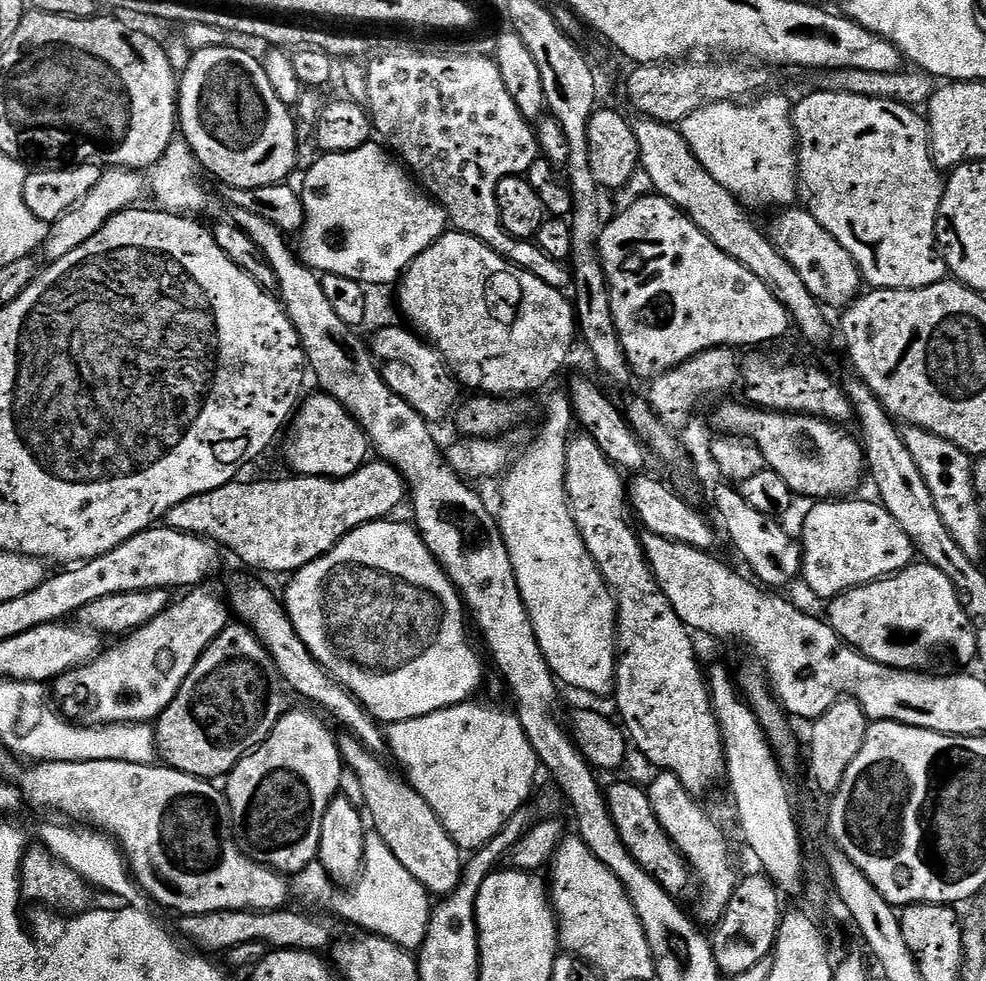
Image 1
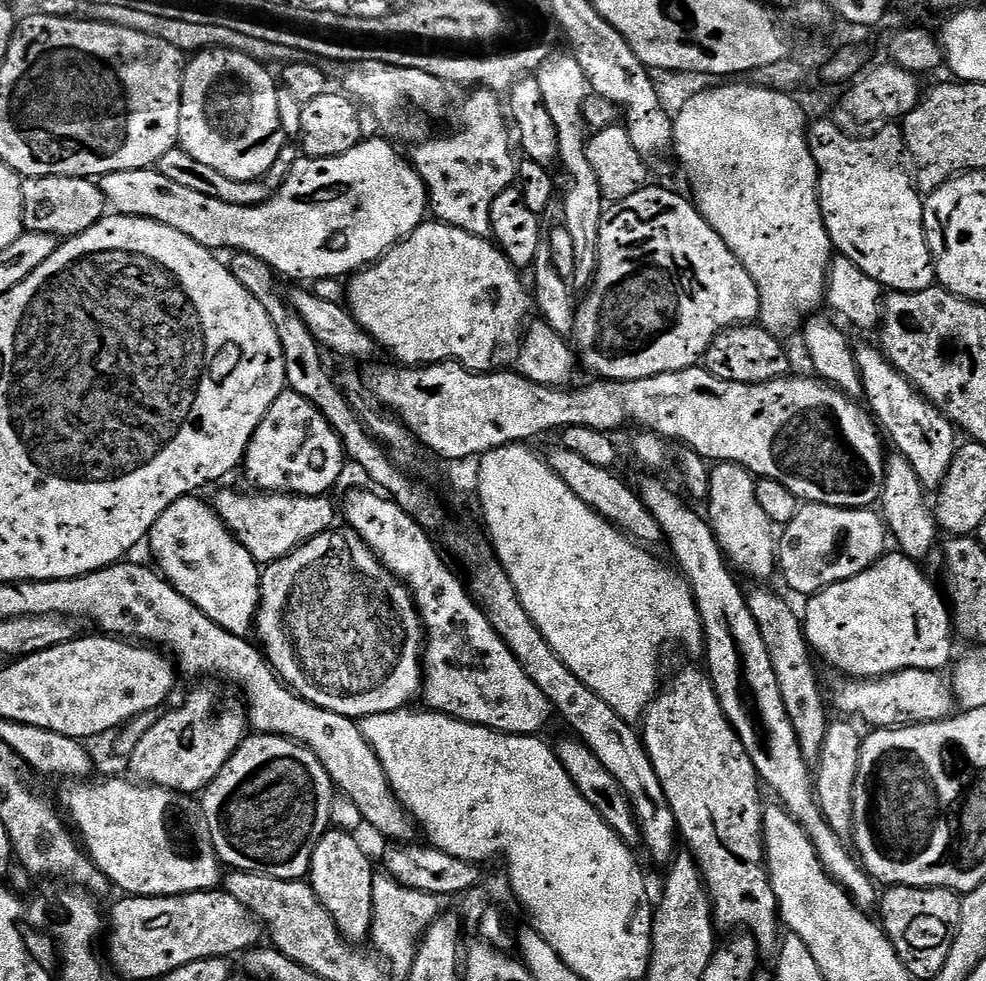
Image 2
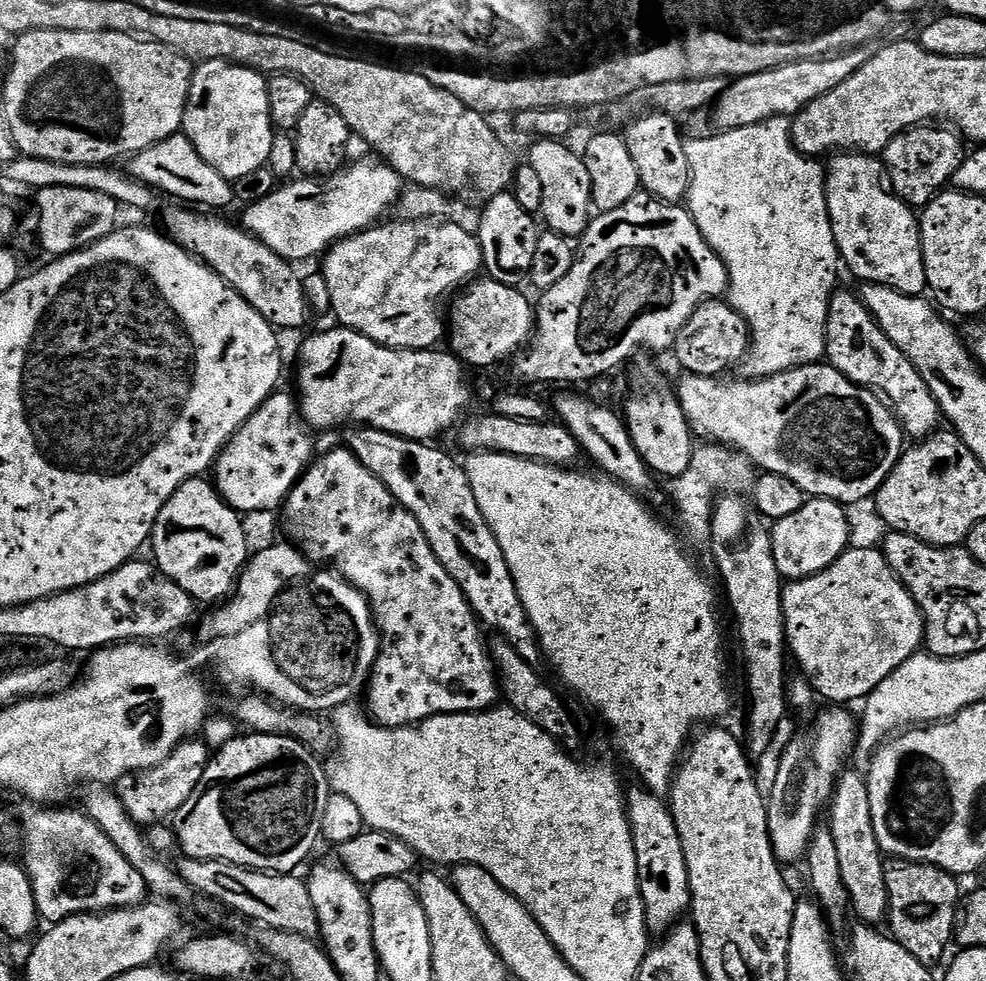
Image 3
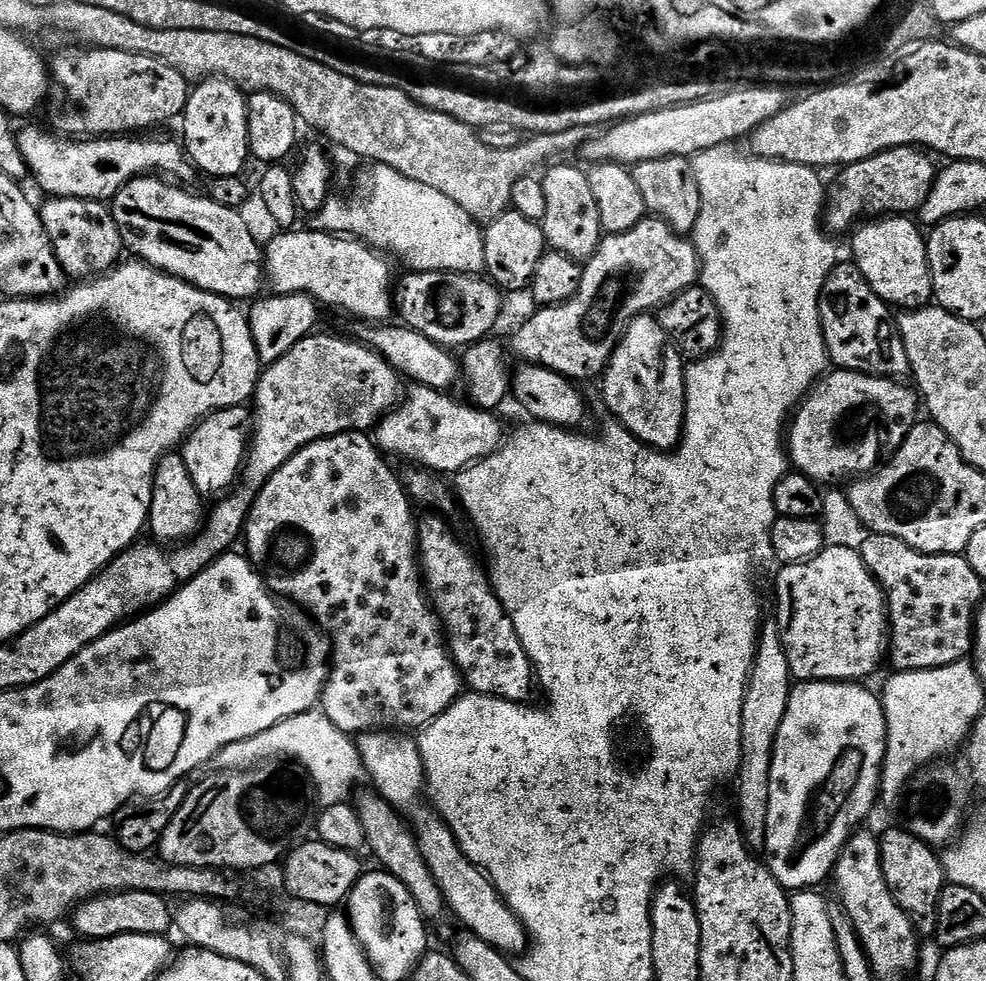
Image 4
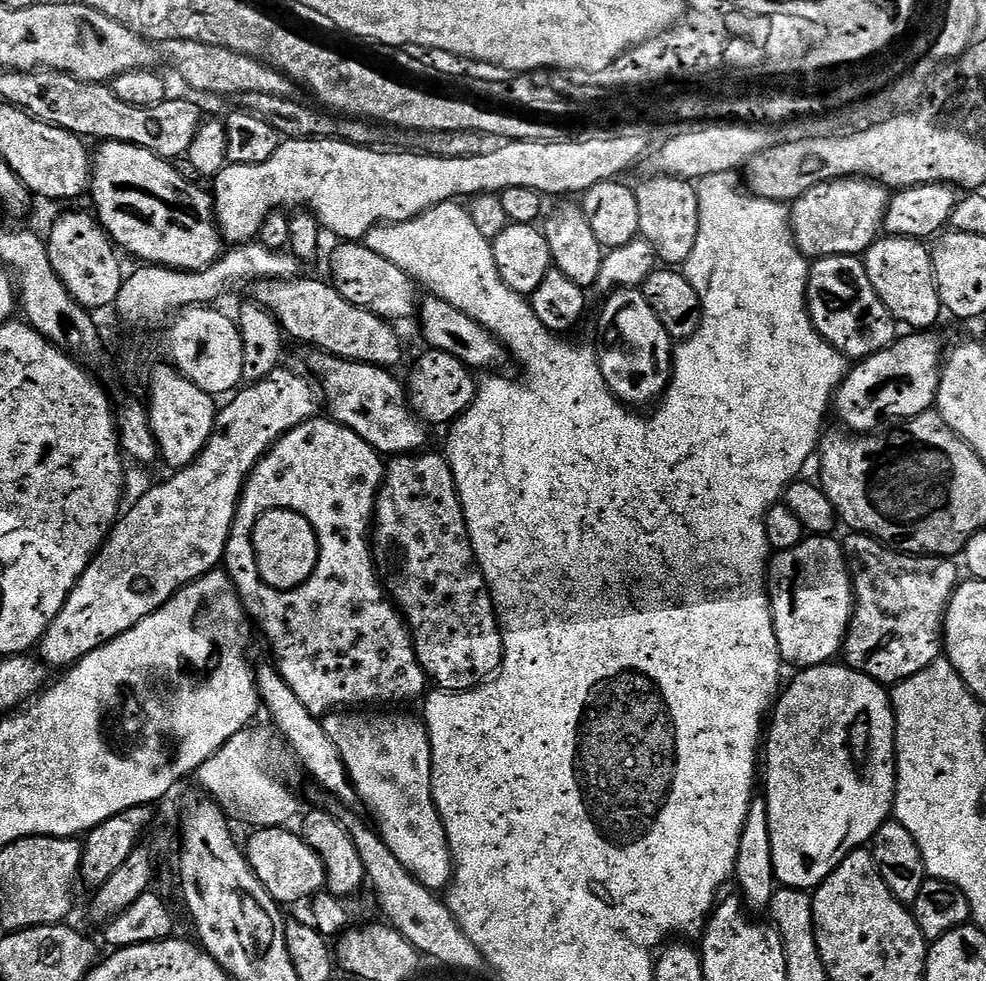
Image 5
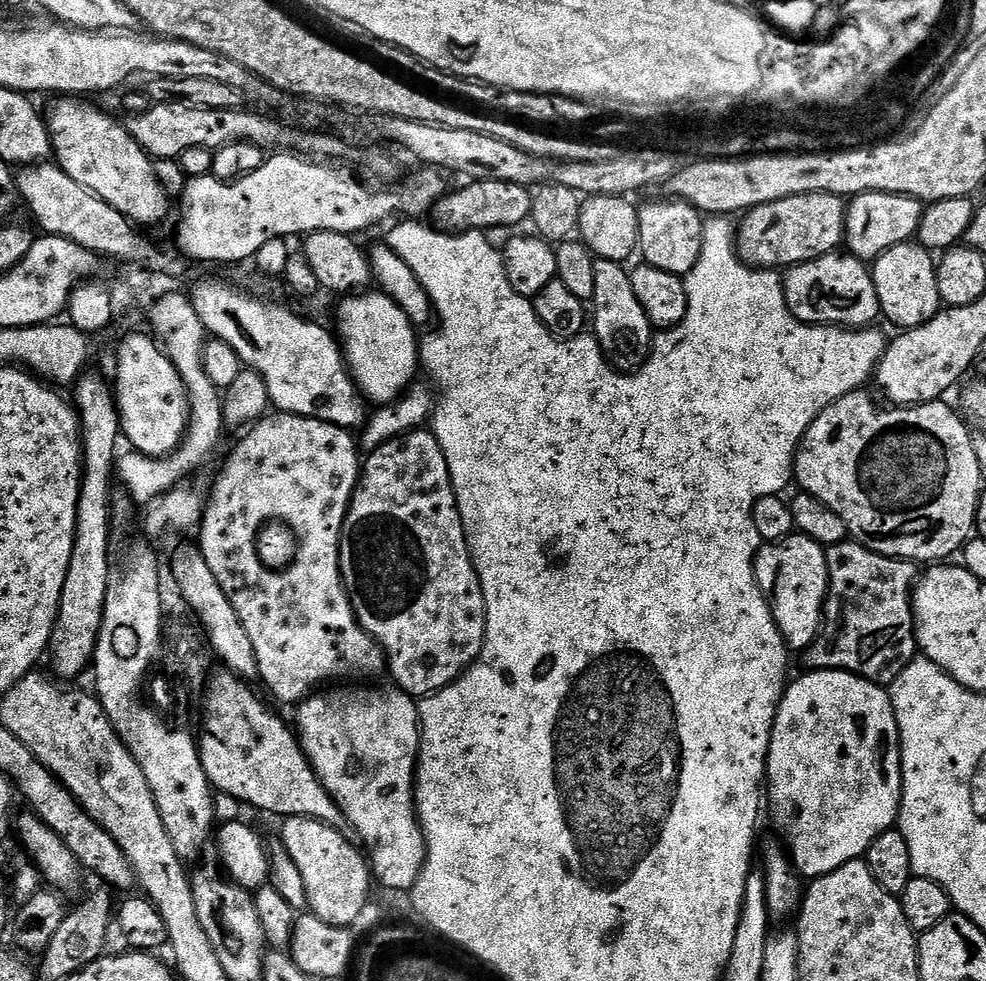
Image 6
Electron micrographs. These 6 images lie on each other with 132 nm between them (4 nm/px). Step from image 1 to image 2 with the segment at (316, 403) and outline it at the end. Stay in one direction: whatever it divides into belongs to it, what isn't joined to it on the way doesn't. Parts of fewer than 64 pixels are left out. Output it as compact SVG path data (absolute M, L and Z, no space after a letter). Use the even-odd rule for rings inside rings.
M285 390L270 406L258 426L242 461L242 473L253 489L262 492L291 492L294 496L322 496L344 472L344 447L326 418L302 394Z

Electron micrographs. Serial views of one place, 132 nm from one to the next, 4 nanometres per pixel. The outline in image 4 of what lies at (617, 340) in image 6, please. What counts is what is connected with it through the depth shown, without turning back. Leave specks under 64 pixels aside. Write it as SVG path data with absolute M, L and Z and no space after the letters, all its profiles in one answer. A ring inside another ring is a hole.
M655 315L635 316L602 373L604 404L628 432L657 450L672 450L684 435L685 361Z

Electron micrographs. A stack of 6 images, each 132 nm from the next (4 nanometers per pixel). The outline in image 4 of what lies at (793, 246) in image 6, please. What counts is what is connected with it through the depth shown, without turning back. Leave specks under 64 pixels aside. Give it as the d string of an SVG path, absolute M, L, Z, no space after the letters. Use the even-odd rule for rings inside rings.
M908 145L845 165L841 169L844 182L826 194L822 217L825 229L832 234L847 233L855 225L854 220L859 221L863 213L865 216L882 216L907 215L919 211L922 202L929 196L938 171L926 155L921 149Z

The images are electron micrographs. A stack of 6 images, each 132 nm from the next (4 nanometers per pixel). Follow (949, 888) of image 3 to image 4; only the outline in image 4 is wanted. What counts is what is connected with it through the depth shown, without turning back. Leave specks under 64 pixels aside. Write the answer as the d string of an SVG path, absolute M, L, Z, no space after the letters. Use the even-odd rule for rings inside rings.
M902 826L886 829L884 833L879 833L878 839L882 874L894 902L898 902L898 906L908 914L921 933L931 933L936 919L938 898L946 883L941 857L932 853L935 852L933 845L914 838Z

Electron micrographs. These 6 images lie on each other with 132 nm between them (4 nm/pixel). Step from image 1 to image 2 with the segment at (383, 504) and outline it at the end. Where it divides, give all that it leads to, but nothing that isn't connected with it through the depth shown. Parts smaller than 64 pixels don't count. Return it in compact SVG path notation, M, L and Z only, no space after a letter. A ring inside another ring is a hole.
M228 488L220 492L214 499L216 513L222 522L250 550L257 564L267 566L310 542L315 536L320 536L333 527L338 520L338 508L328 501L327 495L294 496L291 492L262 492L247 490L235 492Z

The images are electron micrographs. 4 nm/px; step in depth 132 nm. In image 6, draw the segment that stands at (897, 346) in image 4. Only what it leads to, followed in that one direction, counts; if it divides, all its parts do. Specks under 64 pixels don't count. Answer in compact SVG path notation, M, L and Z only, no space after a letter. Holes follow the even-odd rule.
M851 254L820 256L805 264L796 264L783 273L784 301L794 318L803 324L822 324L837 328L863 330L875 325L882 313L869 265Z

